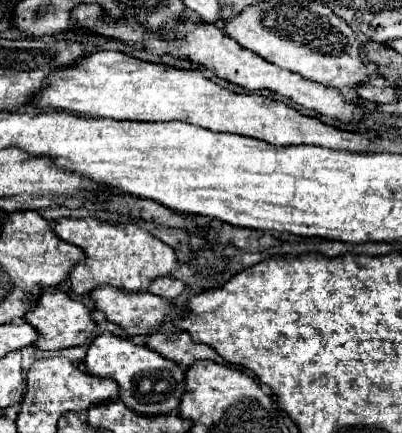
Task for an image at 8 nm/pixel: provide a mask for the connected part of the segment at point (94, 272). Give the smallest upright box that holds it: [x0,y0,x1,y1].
[57,218,179,296]

